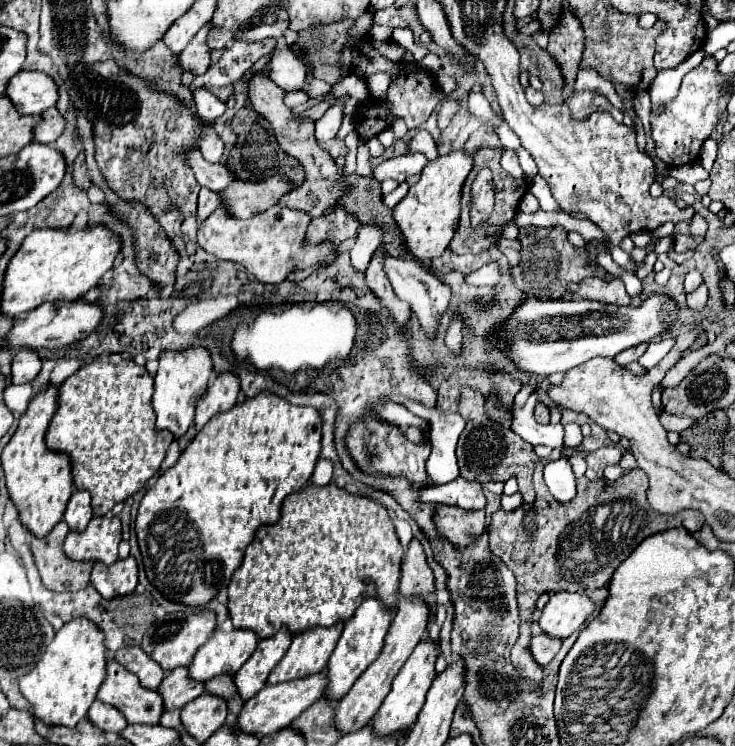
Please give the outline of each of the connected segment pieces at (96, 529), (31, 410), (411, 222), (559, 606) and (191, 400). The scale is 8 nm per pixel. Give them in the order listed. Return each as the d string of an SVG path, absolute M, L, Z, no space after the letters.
M107 514L107 516L93 518L85 532L69 532L69 536L63 544L63 552L67 558L77 560L77 562L103 562L109 566L117 560L119 542L121 542L121 522L117 516Z
M47 386L31 400L27 412L19 420L15 434L1 454L9 498L19 512L21 524L37 538L47 536L55 528L55 524L63 518L67 502L73 494L69 460L65 460L65 454L53 452L45 446L45 430L49 426L49 420L53 418L53 412L57 410L57 392L57 386Z
M459 150L445 156L439 156L439 160L429 162L415 186L409 188L407 196L393 208L393 222L397 224L403 246L407 252L413 254L415 260L423 264L431 264L431 260L439 258L447 244L451 242L455 230L455 222L459 220L459 200L461 200L461 184L465 182L467 174L473 168L471 154Z
M557 592L543 608L539 626L547 636L565 640L583 626L583 622L593 614L593 610L595 604L589 600L589 596L573 592Z
M193 346L183 352L163 352L159 358L159 370L155 376L155 394L153 394L153 408L157 414L155 430L167 430L173 438L185 436L189 426L193 424L197 400L205 394L207 382L213 374L211 352L199 346Z

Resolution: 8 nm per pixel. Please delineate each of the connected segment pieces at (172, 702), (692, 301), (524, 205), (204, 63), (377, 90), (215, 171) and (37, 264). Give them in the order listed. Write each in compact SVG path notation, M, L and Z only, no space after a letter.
M175 668L167 672L157 692L163 696L163 708L175 710L175 708L183 708L187 702L201 696L205 688L201 682L195 682L187 676L187 668Z
M703 284L703 286L699 286L693 294L687 296L687 306L689 306L691 310L703 310L705 304L707 304L707 298L709 298L709 290L707 290L707 286Z
M527 192L527 194L523 196L521 204L519 204L519 210L521 210L521 212L525 212L525 214L537 212L537 210L539 210L539 200L537 200L531 192Z
M209 24L199 30L199 34L189 42L189 46L177 56L177 66L185 72L201 76L209 68L209 48L207 48L207 32Z
M379 72L373 76L370 76L367 79L367 86L371 89L372 96L374 98L386 101L385 93L392 79L393 75L388 75L386 72Z
M189 148L185 154L187 154L185 164L193 170L197 182L203 188L217 192L217 190L221 190L221 188L225 188L225 186L229 186L233 182L233 174L223 164L211 164L211 162L207 162L201 156L199 148Z
M105 226L83 228L79 232L51 228L33 232L7 264L1 290L1 314L19 318L43 302L69 302L81 298L113 268L119 248L119 238Z

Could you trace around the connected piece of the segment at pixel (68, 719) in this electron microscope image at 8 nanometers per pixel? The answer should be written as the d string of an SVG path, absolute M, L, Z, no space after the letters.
M77 618L63 624L37 666L19 678L21 694L31 702L33 716L47 726L77 726L77 722L87 716L105 678L105 650L103 632L91 620Z

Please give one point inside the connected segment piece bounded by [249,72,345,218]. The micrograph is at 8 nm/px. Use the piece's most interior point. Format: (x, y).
(324, 186)

